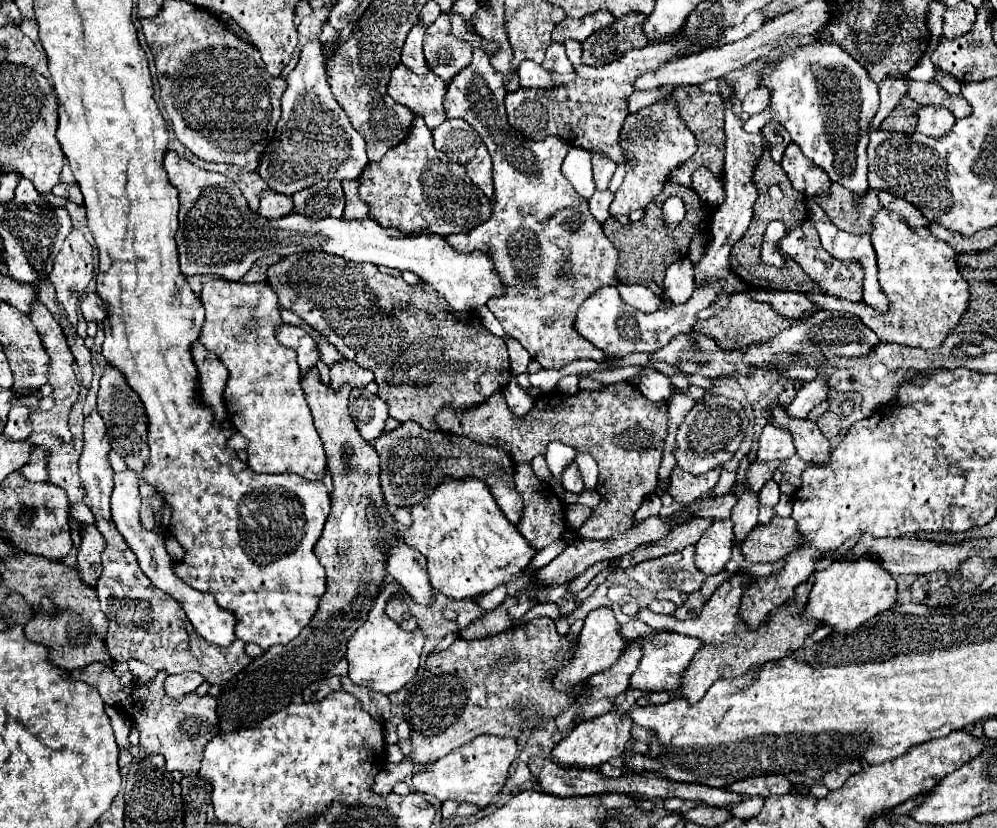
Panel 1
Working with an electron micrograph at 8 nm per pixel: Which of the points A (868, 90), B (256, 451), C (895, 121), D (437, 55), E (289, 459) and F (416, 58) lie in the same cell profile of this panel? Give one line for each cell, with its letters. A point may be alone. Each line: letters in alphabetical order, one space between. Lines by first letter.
A
B E
C
D
F

